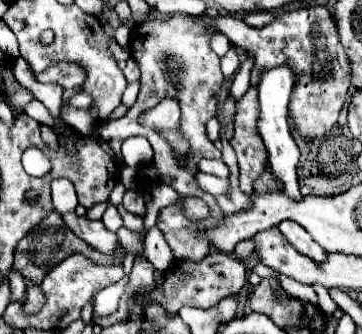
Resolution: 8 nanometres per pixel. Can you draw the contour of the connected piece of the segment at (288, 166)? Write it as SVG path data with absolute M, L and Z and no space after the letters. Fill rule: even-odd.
M272 68L264 72L264 78L260 80L258 88L258 98L260 98L260 120L258 120L258 130L262 134L264 146L268 150L268 164L274 174L274 178L282 184L280 192L292 200L300 200L300 188L298 188L298 176L296 176L296 166L300 160L298 146L290 134L288 128L288 102L290 102L290 92L294 88L296 74L292 68Z

